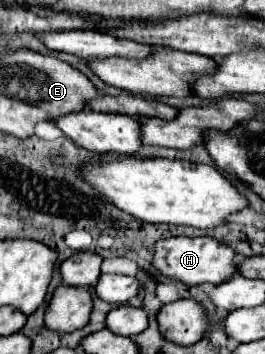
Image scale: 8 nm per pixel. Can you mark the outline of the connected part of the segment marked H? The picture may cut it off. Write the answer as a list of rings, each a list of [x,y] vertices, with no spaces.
[[[170,237],[170,239],[164,239],[164,241],[158,241],[156,247],[154,247],[154,259],[152,259],[152,265],[172,277],[172,279],[178,279],[186,285],[202,285],[202,283],[212,283],[212,285],[220,285],[220,281],[228,281],[228,277],[236,275],[238,273],[238,267],[240,267],[240,255],[212,239],[212,237]]]

